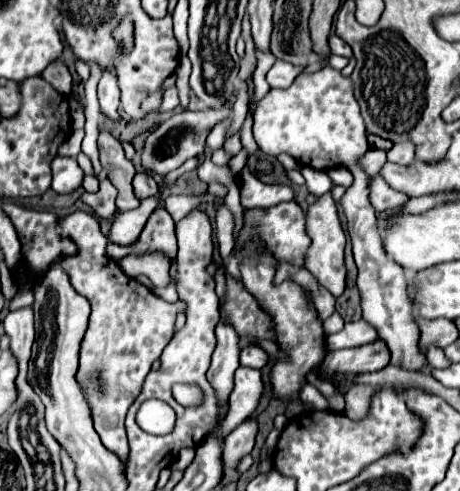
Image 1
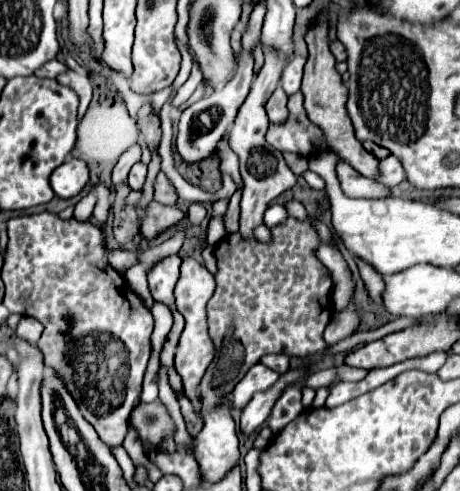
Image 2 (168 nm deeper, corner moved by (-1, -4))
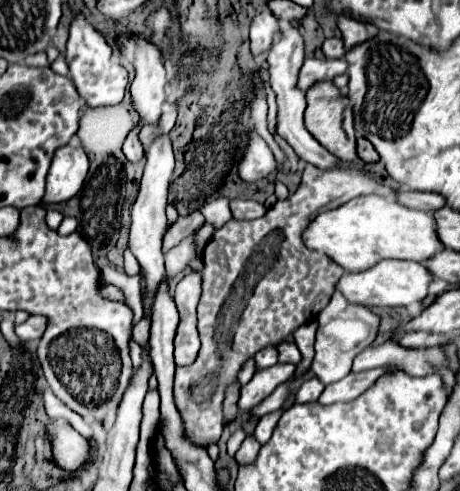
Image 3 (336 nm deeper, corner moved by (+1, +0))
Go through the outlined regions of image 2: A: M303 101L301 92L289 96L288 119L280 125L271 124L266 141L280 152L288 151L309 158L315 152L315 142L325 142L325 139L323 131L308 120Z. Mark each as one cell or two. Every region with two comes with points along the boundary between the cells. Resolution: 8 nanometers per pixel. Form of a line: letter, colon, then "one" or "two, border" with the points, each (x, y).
A: one

